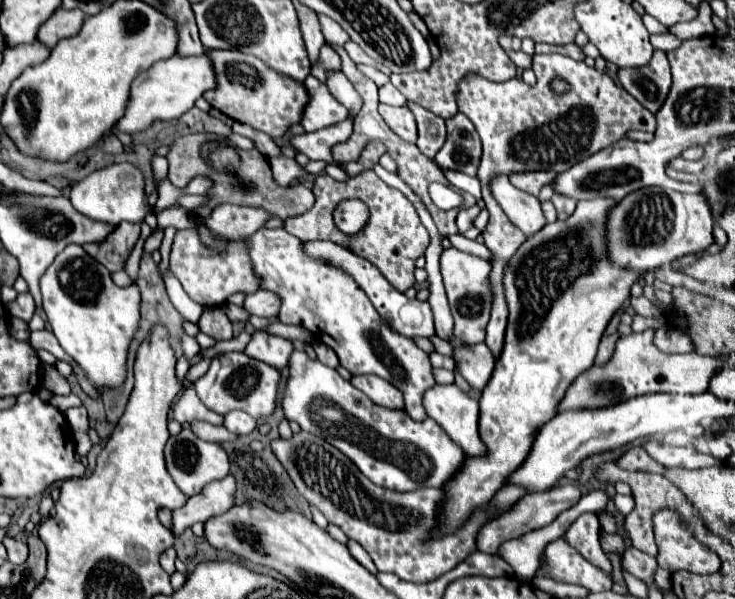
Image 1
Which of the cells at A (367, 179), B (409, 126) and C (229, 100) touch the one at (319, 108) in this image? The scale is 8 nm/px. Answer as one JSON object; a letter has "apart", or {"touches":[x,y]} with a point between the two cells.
{"A":"apart","B":"apart","C":{"touches":[307,101]}}

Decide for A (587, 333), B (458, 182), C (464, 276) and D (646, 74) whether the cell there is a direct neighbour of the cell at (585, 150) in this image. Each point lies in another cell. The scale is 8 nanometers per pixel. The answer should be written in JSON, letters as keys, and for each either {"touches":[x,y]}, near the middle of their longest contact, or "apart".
{"A":{"touches":[505,298]},"B":{"touches":[480,186]},"C":{"touches":[493,300]},"D":{"touches":[636,99]}}

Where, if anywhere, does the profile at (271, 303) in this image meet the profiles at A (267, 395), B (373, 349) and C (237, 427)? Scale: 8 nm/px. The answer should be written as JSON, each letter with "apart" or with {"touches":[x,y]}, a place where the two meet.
{"A":"apart","B":{"touches":[276,296]},"C":"apart"}

